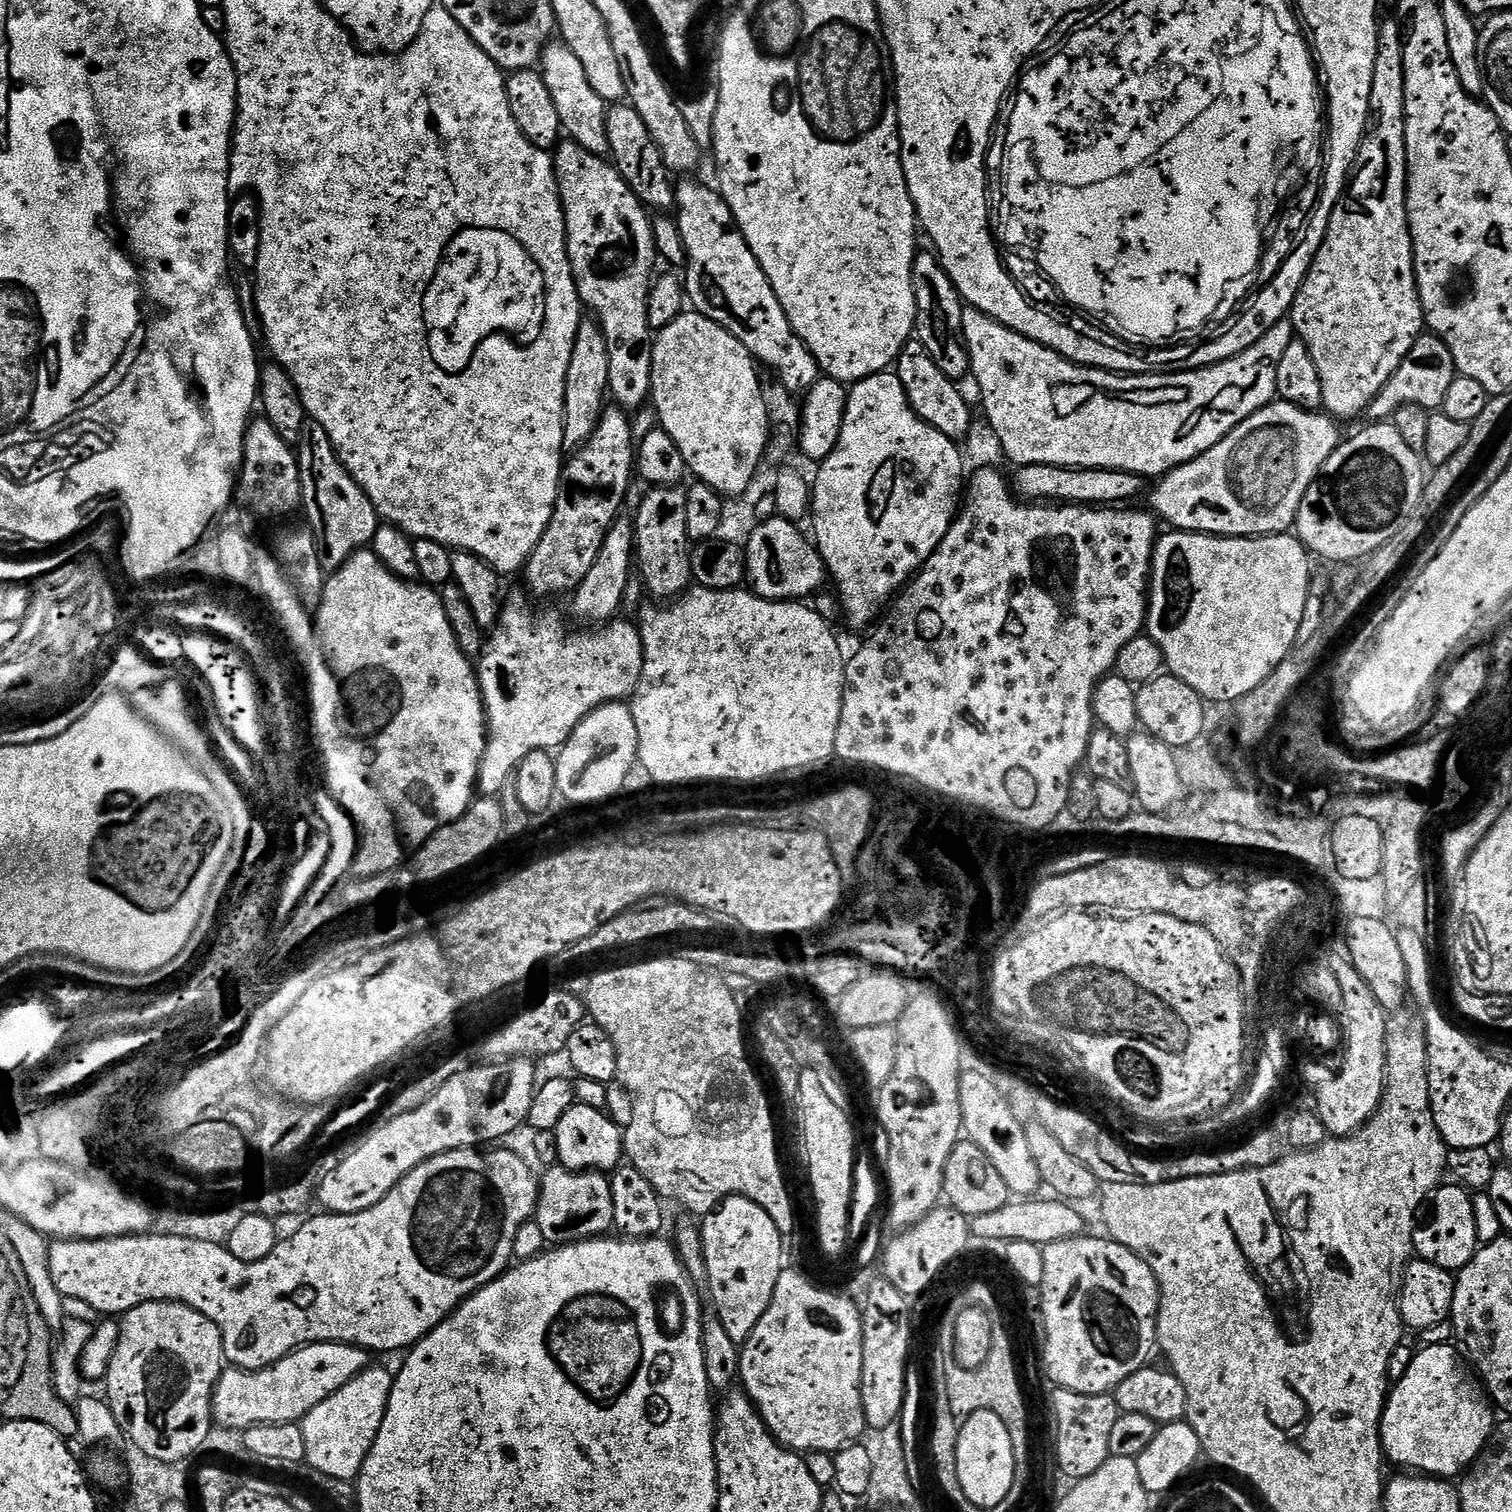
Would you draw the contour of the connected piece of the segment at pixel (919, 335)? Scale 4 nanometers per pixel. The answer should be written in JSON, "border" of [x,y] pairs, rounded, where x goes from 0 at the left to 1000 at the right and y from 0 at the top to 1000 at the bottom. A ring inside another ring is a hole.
{"border":[[[606,166],[606,173],[603,177],[603,191],[606,198],[606,216],[605,224],[612,229],[615,237],[626,247],[626,250],[635,253],[637,249],[640,249],[643,245],[642,234],[638,228],[638,219],[636,218],[636,208],[639,203],[636,198],[631,187],[626,181],[622,175],[622,170],[618,166]]]}

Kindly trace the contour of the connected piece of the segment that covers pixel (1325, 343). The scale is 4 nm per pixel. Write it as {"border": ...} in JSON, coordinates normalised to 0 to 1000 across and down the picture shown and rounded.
{"border":[[[915,13],[912,15],[911,36],[909,41],[909,52],[906,58],[906,73],[905,73],[905,85],[901,91],[901,97],[898,99],[898,104],[894,110],[894,116],[886,129],[885,136],[882,136],[882,142],[880,142],[880,149],[877,152],[877,157],[866,176],[866,181],[864,181],[864,187],[861,187],[861,192],[858,192],[858,197],[856,197],[856,202],[853,211],[856,222],[866,231],[866,237],[869,237],[869,242],[872,242],[872,250],[874,250],[875,272],[884,278],[894,278],[896,275],[901,276],[907,268],[907,265],[913,261],[914,255],[925,245],[925,242],[933,234],[937,228],[937,224],[942,219],[942,204],[939,202],[939,192],[937,188],[937,177],[934,170],[934,155],[931,151],[931,105],[930,104],[930,65],[929,65],[929,38],[927,17],[922,13]]]}

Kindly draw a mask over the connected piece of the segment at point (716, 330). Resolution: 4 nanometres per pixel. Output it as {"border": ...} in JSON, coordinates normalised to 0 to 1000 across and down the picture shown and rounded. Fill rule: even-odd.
{"border":[[[460,205],[450,207],[443,216],[436,218],[431,226],[431,261],[431,269],[434,269],[436,282],[451,298],[453,310],[460,314],[464,320],[468,320],[479,329],[489,329],[495,325],[503,312],[508,298],[509,265],[505,265],[503,249],[500,247],[501,239],[483,218],[475,216],[470,210]]]}

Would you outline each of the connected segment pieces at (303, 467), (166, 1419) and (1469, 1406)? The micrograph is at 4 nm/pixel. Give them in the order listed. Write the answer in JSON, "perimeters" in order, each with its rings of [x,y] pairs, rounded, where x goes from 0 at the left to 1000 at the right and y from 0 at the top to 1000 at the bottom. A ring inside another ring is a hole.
{"perimeters":[[[[202,277],[200,290],[197,294],[198,305],[198,318],[201,329],[200,338],[204,338],[203,349],[209,356],[209,363],[212,373],[215,379],[220,380],[222,376],[227,376],[231,369],[246,359],[249,350],[253,345],[249,340],[249,335],[243,327],[237,321],[237,319],[229,311],[225,305],[225,301],[221,298],[216,284],[210,282],[208,277]]],[[[103,860],[102,861],[97,861],[94,864],[89,864],[89,866],[82,868],[79,874],[79,877],[78,890],[75,893],[75,898],[73,901],[70,911],[70,916],[71,915],[70,927],[71,930],[75,933],[79,946],[83,950],[85,956],[91,957],[92,959],[94,959],[95,961],[98,962],[100,964],[103,964],[104,967],[116,970],[118,966],[124,966],[129,960],[130,962],[132,961],[137,949],[142,946],[140,923],[143,919],[143,915],[146,913],[146,909],[149,907],[147,882],[144,880],[144,877],[142,874],[139,874],[139,872],[136,872],[136,869],[131,869],[131,866],[114,860]]],[[[945,889],[940,891],[933,901],[929,910],[923,913],[922,917],[919,920],[913,946],[915,952],[915,962],[920,968],[921,966],[926,970],[924,972],[936,972],[937,974],[950,978],[965,977],[976,967],[988,946],[987,929],[977,911],[972,907],[969,897],[962,892],[960,889]]]]}

